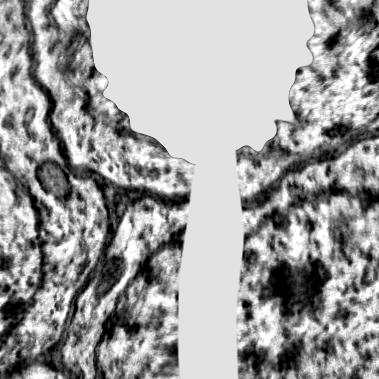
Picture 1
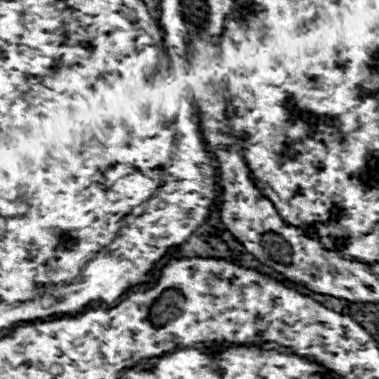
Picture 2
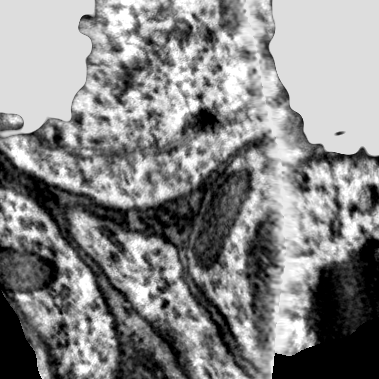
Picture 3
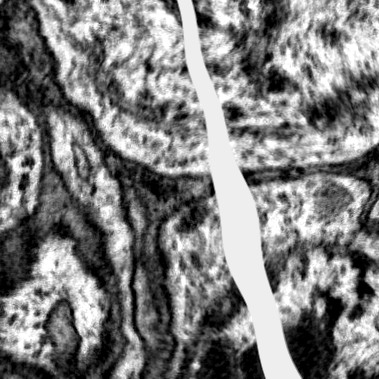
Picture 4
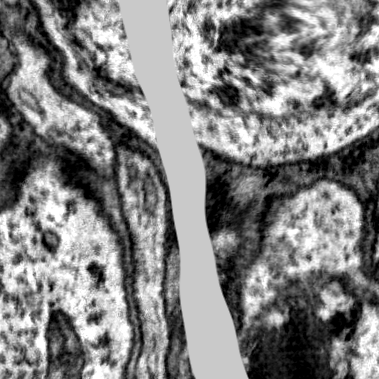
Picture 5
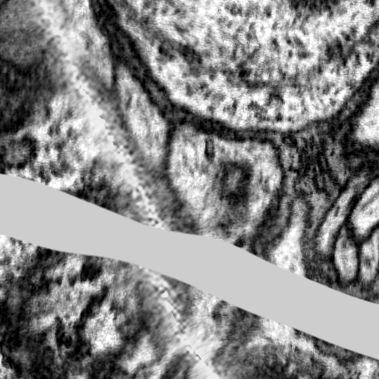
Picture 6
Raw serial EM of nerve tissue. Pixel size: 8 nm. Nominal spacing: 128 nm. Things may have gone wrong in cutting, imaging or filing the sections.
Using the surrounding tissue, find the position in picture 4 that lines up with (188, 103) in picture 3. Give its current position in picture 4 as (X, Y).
(237, 103)

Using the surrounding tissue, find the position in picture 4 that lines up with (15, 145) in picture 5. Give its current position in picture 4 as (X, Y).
(27, 150)

